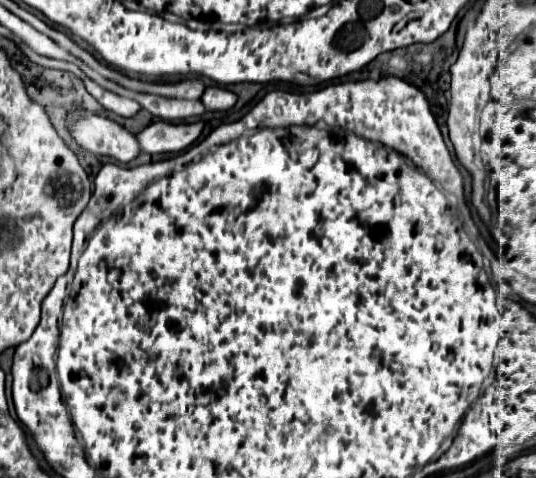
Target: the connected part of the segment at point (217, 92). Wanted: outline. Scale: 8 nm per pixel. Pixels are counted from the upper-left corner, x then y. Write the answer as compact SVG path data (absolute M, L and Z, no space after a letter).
M210 86L202 94L202 102L206 110L230 110L236 104L236 94L226 88Z

